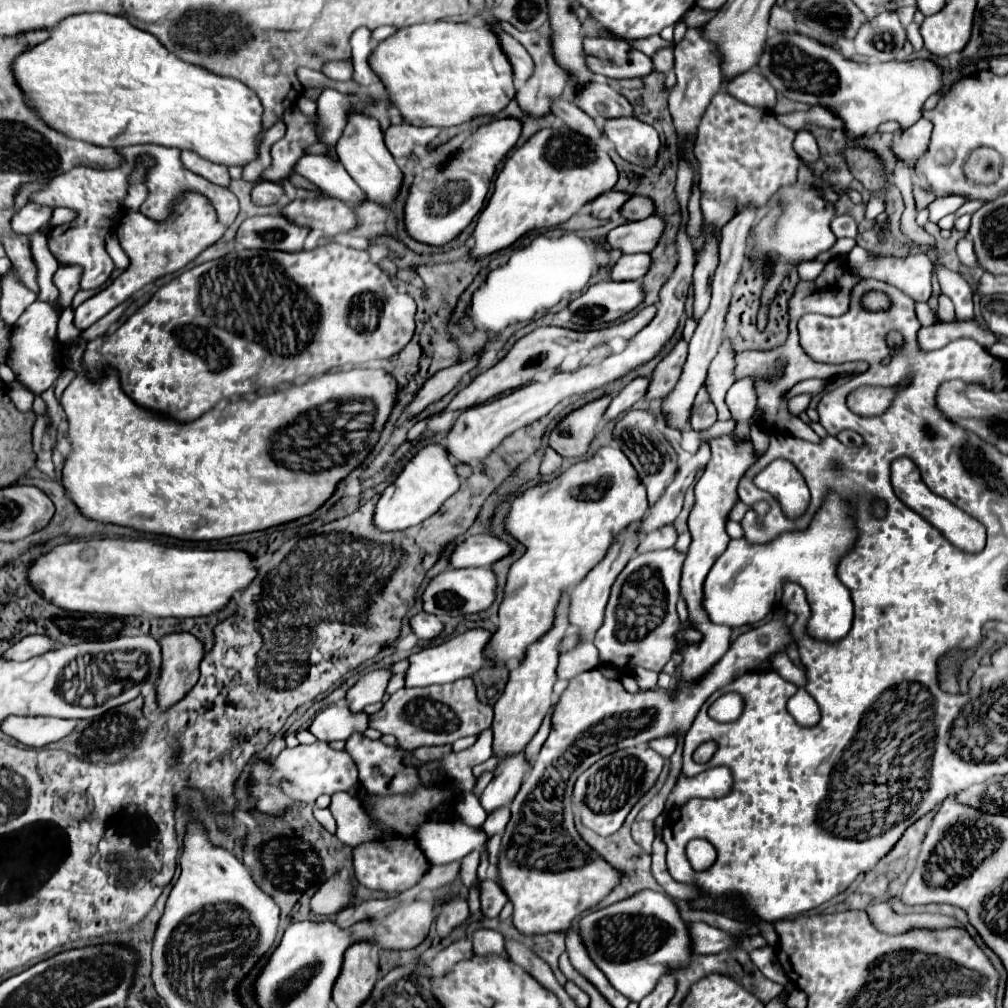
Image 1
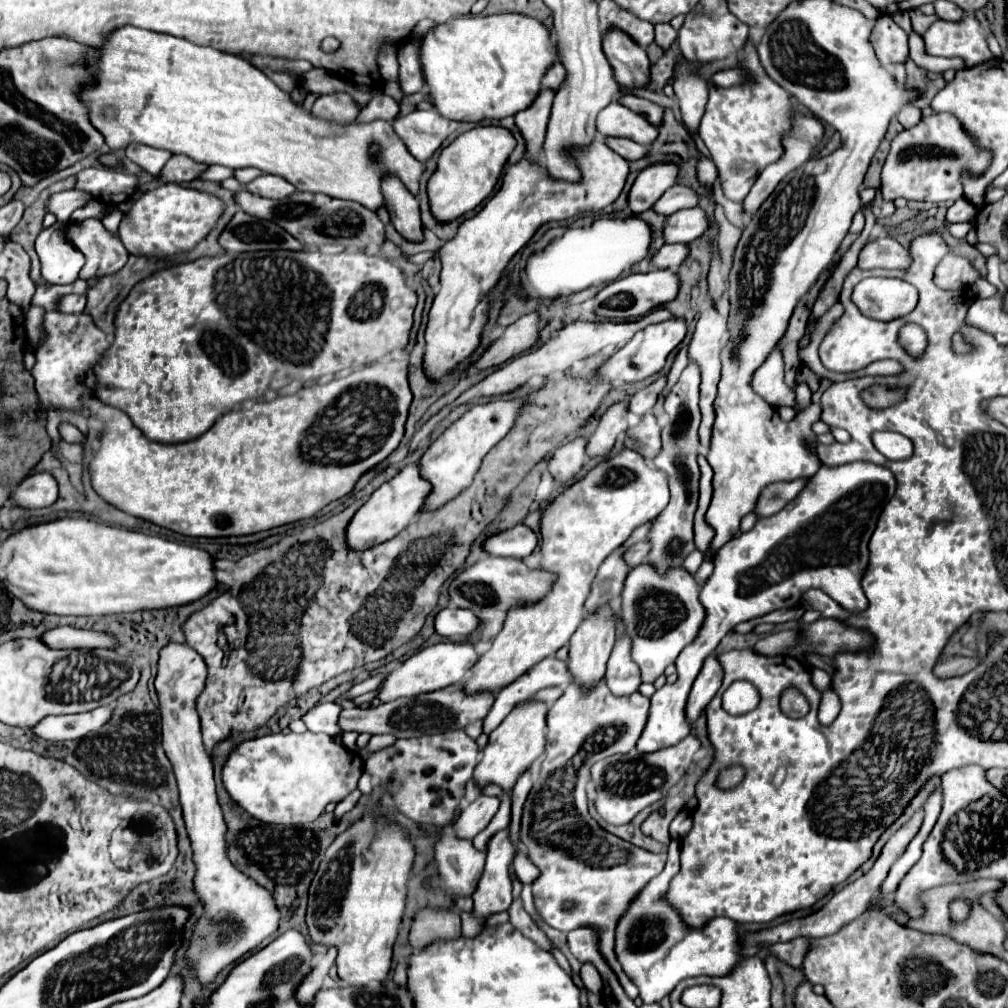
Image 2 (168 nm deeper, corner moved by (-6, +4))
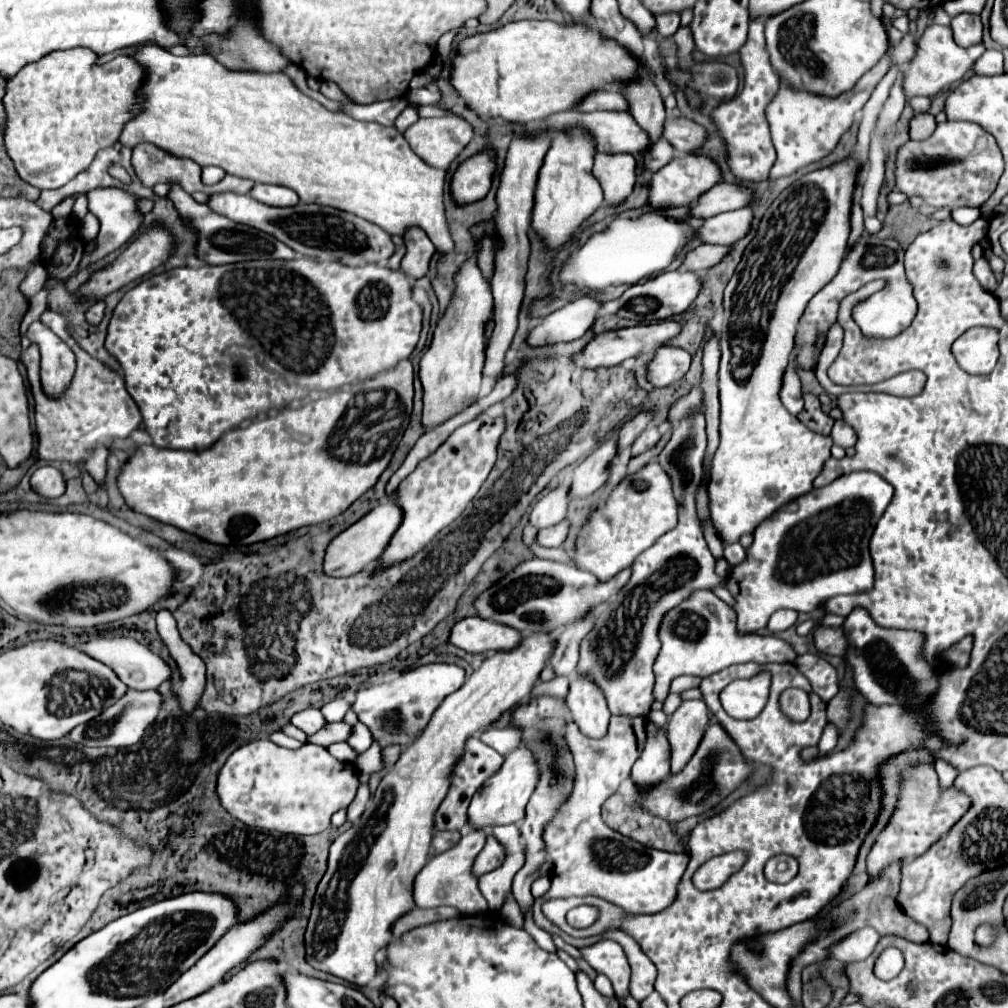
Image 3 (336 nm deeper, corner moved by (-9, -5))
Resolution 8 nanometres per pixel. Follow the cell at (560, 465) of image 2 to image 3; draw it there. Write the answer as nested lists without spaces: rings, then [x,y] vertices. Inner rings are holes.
[[[560,485],[532,507],[530,513],[530,525],[536,529],[546,529],[556,523],[560,523],[566,517],[566,507],[568,507],[568,485]]]

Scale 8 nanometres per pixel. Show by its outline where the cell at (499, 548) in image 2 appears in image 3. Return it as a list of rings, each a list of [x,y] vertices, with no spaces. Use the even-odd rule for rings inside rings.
[[[562,519],[558,525],[538,531],[538,543],[546,547],[560,547],[568,537],[568,529],[570,529],[570,521]]]

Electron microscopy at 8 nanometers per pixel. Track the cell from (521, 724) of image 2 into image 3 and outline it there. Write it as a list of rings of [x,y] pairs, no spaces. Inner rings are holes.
[[[520,745],[506,757],[500,771],[494,777],[490,777],[484,783],[484,787],[472,797],[472,803],[468,807],[468,825],[472,829],[484,829],[494,825],[520,823],[524,819],[524,807],[536,787],[536,781],[538,781],[538,763],[534,755]]]

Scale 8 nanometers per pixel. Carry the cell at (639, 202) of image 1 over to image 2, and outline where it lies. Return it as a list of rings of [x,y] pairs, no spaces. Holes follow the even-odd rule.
[[[675,184],[667,192],[663,192],[663,196],[653,204],[651,210],[657,212],[657,214],[663,214],[663,216],[669,216],[677,210],[693,208],[695,204],[697,204],[697,194],[687,186]]]

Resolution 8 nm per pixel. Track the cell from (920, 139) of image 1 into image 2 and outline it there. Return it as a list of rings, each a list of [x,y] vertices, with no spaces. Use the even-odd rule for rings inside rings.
[[[931,114],[893,138],[881,172],[879,190],[883,200],[895,200],[899,196],[905,200],[925,200],[933,204],[957,200],[963,196],[963,186],[959,180],[961,172],[981,174],[989,166],[989,160],[991,154],[973,144],[953,114]]]

